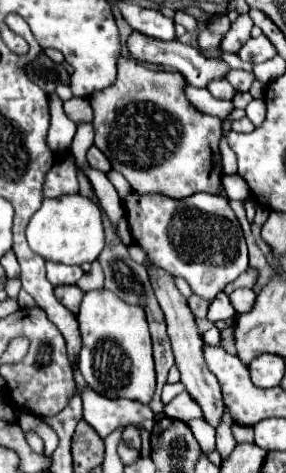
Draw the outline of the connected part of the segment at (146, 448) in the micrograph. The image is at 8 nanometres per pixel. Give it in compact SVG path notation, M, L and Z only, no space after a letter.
M90 387L84 389L82 401L84 401L84 419L98 431L102 439L118 427L134 425L139 429L142 438L141 455L150 456L151 434L141 426L143 421L154 419L154 413L148 405L128 399L108 399L104 395L96 395Z

